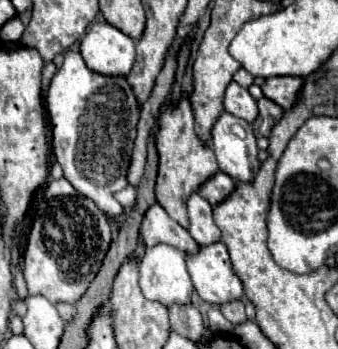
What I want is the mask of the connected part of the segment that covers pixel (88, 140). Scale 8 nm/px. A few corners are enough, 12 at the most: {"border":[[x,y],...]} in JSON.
{"border":[[67,50],[49,86],[53,154],[107,216],[139,106]]}

